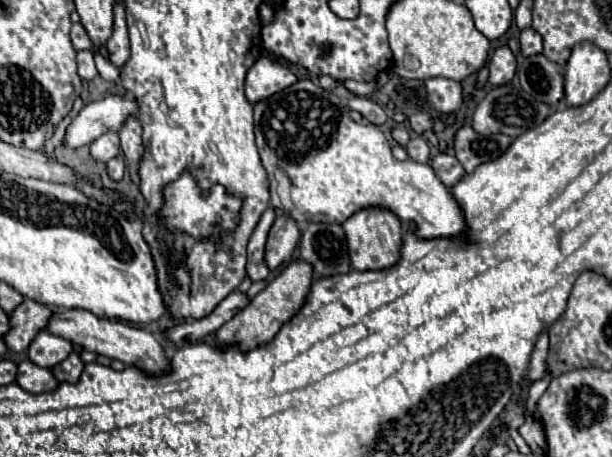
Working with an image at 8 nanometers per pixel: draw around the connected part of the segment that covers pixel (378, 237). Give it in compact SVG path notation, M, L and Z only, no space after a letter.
M362 208L354 212L344 224L342 224L348 240L348 252L350 262L356 270L382 270L398 262L400 256L400 242L402 242L402 224L394 212L388 208Z

